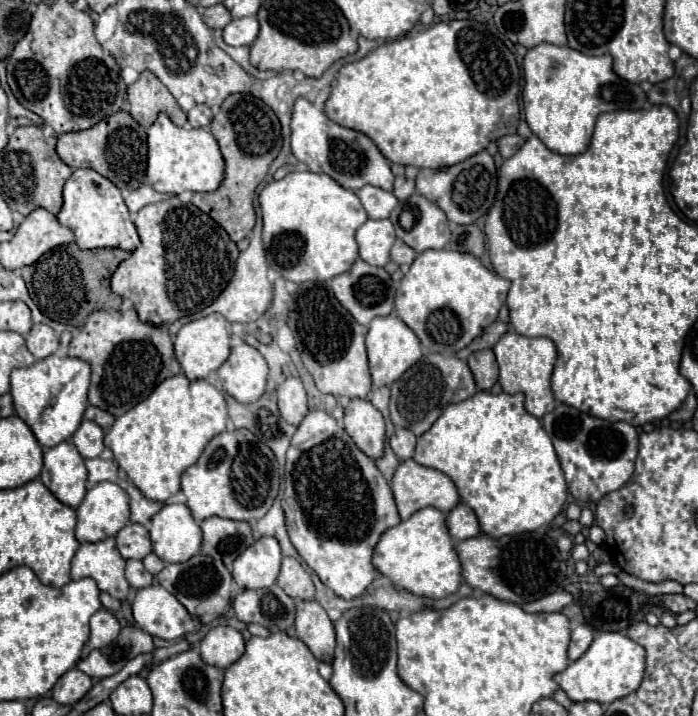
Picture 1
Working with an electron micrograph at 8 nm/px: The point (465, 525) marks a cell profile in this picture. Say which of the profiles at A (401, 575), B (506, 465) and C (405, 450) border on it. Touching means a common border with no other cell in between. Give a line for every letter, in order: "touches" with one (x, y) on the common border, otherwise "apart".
A: touches (448, 529)
B: touches (475, 514)
C: apart

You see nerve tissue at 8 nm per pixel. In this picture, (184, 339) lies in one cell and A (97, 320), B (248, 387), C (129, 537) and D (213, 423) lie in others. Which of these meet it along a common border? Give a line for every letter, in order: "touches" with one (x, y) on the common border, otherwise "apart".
A: touches (175, 355)
B: touches (226, 358)
C: apart
D: touches (197, 379)

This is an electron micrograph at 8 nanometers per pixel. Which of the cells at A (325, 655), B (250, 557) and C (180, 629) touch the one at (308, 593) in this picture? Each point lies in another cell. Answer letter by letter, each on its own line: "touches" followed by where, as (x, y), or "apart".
A: touches (306, 600)
B: touches (280, 569)
C: apart

